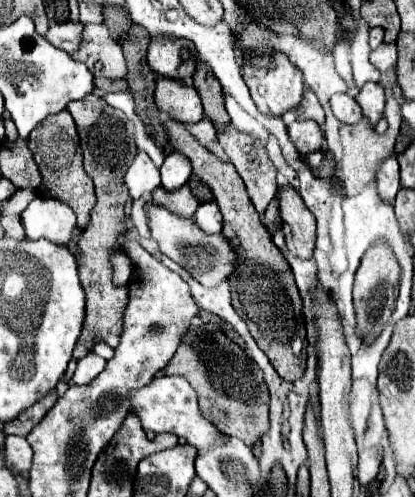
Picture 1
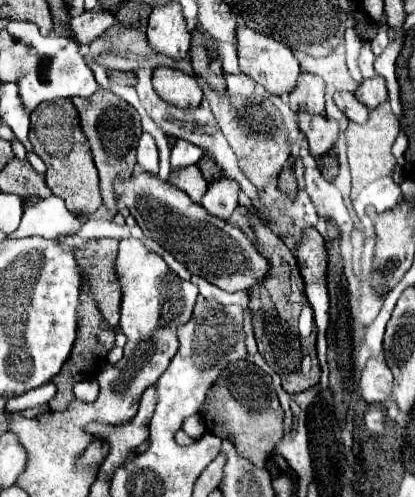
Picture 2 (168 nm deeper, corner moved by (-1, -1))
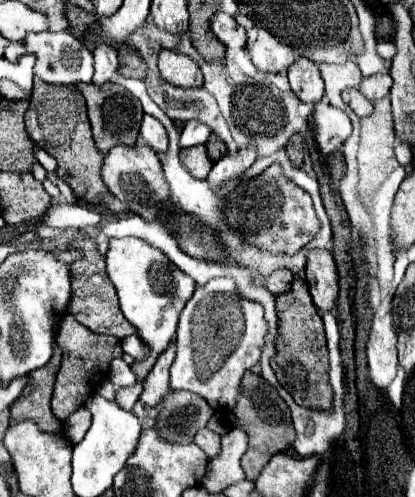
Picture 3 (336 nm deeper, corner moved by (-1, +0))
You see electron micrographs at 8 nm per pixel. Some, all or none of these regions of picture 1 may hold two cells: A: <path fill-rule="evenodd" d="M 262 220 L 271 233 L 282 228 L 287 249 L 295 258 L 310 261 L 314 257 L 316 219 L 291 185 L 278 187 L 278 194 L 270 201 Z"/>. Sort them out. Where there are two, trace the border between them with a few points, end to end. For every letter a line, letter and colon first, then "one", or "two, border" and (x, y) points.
A: two, border (278, 194), (279, 210), (281, 226)

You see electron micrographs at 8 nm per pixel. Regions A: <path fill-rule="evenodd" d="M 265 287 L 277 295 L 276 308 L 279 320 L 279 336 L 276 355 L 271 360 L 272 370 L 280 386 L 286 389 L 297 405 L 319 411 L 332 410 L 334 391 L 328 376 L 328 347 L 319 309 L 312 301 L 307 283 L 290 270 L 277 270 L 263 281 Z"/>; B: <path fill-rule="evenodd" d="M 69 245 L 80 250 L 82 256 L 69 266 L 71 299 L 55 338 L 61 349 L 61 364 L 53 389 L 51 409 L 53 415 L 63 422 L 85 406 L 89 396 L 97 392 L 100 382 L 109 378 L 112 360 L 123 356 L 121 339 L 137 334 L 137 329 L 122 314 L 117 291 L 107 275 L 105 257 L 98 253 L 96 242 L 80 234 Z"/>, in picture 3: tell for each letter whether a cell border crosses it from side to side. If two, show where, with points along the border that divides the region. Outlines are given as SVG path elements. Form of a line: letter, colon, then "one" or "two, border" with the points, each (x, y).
A: two, border (296, 274), (291, 288), (277, 296)
B: two, border (67, 312), (90, 330), (109, 334), (120, 340)

